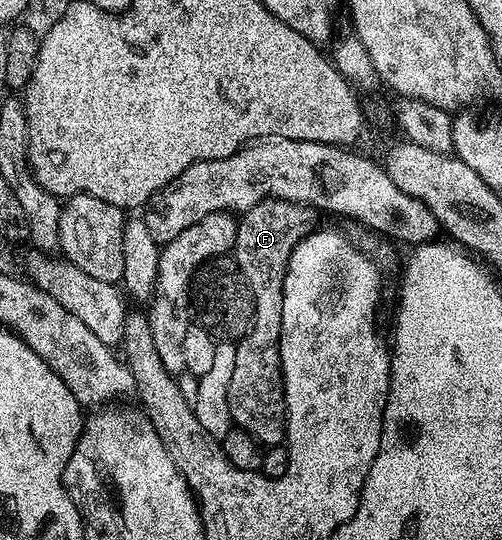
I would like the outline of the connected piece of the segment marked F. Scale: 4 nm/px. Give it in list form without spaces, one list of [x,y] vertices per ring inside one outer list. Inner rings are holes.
[[[274,197],[258,202],[252,210],[246,211],[238,219],[239,227],[235,237],[233,261],[243,273],[243,279],[246,280],[251,296],[255,300],[255,319],[251,322],[251,329],[238,339],[235,348],[233,377],[229,379],[229,412],[232,423],[238,429],[249,432],[249,436],[256,438],[264,448],[284,445],[287,433],[287,412],[283,404],[283,373],[279,359],[283,281],[287,275],[291,253],[306,234],[316,229],[315,214],[316,211],[306,204],[286,202]]]

